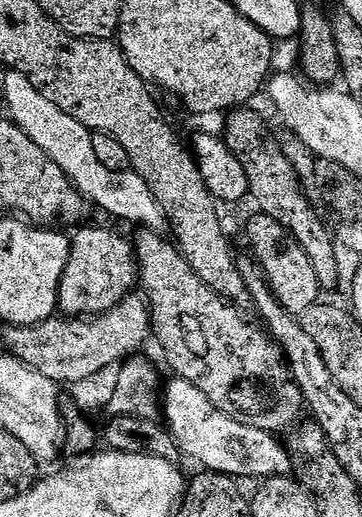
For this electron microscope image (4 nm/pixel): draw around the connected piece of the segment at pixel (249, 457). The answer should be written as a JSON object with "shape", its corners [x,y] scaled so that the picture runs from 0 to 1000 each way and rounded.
{"shape":[[[483,727],[481,737],[456,739],[453,764],[453,809],[470,839],[492,855],[492,867],[506,878],[514,876],[536,892],[558,897],[561,909],[586,915],[616,915],[622,923],[666,926],[666,923],[796,923],[804,921],[801,892],[807,878],[787,859],[779,861],[765,843],[727,830],[685,826],[641,803],[608,795],[530,741],[508,731]]]}

